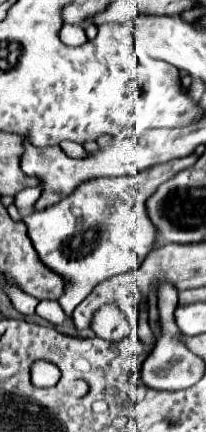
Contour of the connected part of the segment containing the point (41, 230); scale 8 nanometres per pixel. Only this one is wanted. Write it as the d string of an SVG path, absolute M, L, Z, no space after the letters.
M159 164L135 176L91 178L79 184L75 192L59 204L41 212L35 210L23 218L41 262L69 280L69 288L65 288L65 294L59 298L67 316L71 316L75 306L93 290L95 282L137 270L143 264L157 240L155 228L145 212L145 200L178 169L180 164L173 168L171 164Z

